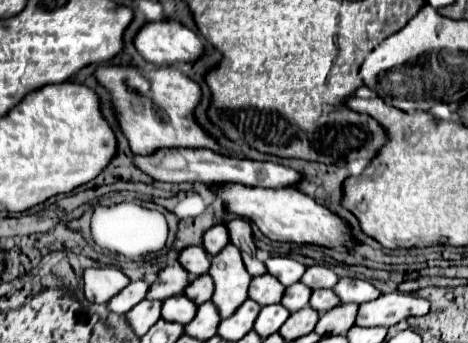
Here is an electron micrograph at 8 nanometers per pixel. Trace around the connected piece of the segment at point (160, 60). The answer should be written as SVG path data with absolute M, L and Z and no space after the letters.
M170 18L162 22L146 22L132 42L138 54L154 66L190 62L202 54L198 36Z

